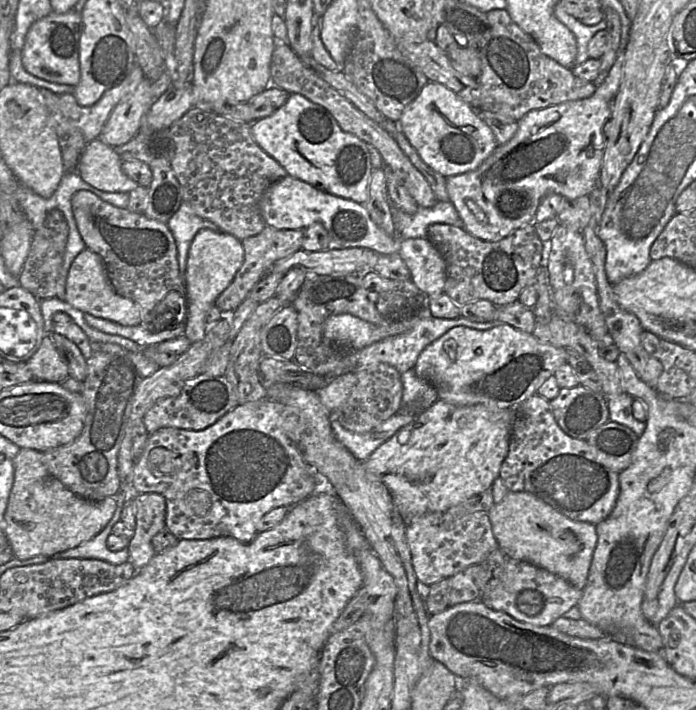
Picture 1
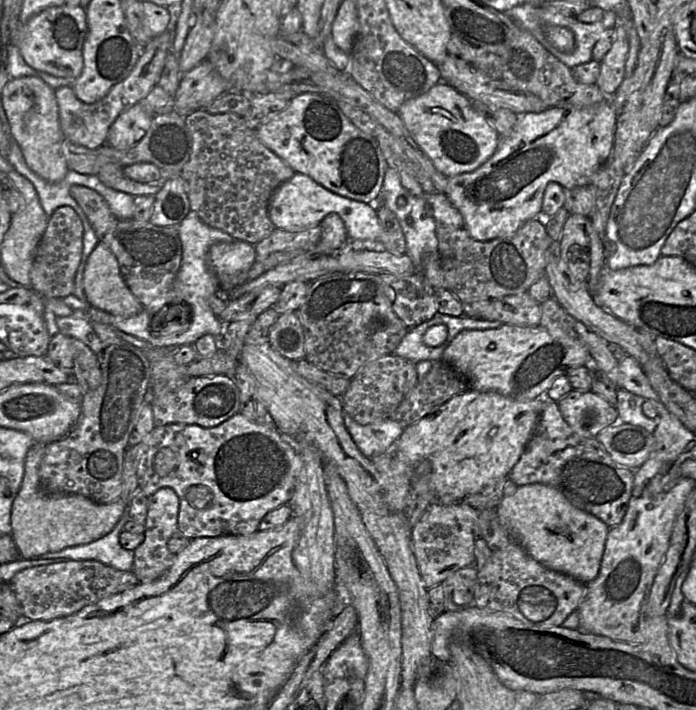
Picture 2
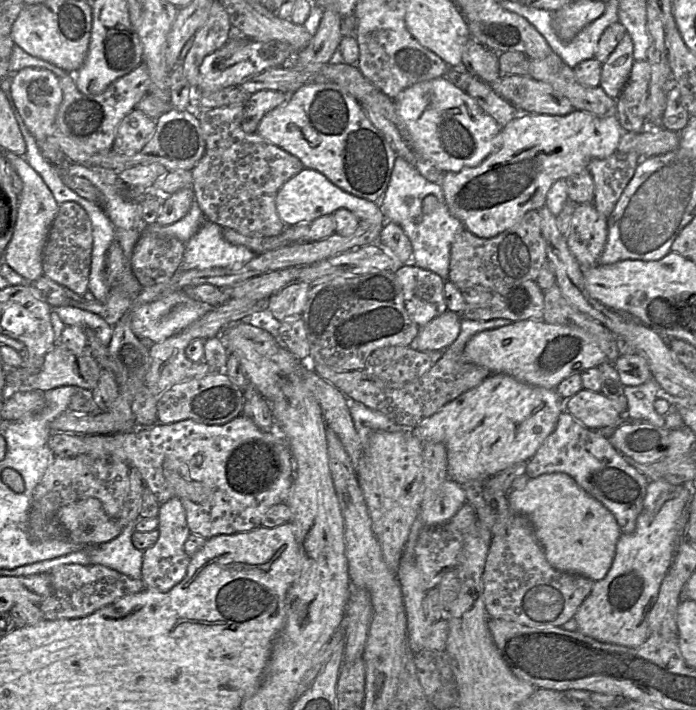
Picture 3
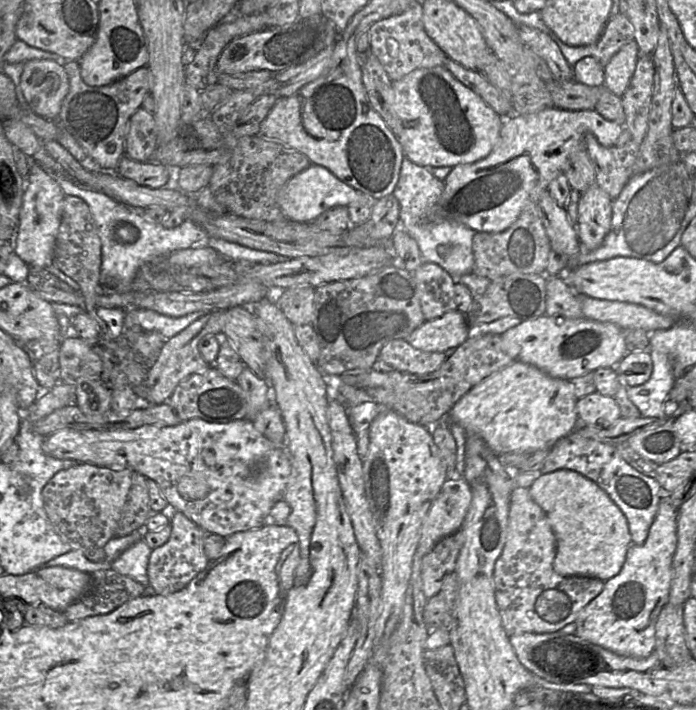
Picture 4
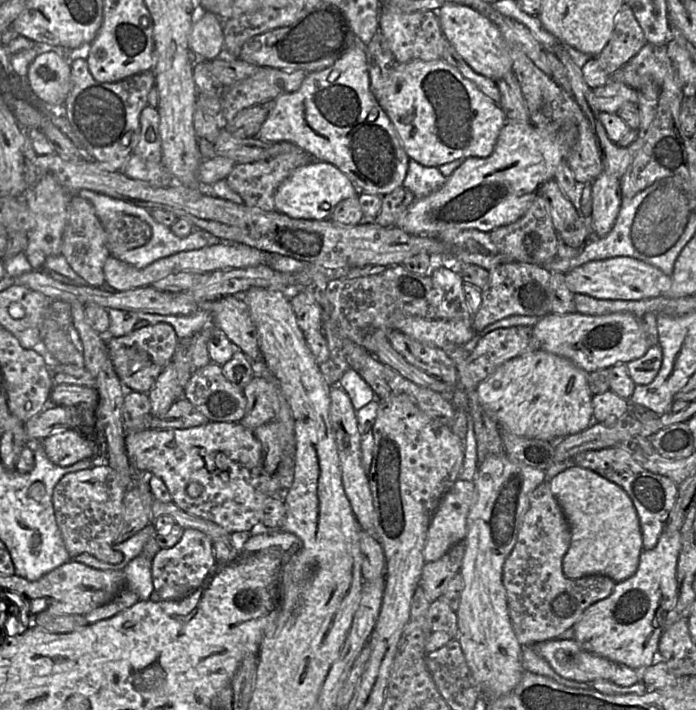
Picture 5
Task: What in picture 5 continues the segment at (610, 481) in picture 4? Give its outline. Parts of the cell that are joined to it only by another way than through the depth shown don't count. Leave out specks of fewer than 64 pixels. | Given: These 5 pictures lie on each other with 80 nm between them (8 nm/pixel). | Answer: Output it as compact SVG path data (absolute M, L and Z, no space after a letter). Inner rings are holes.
M613 447L581 452L567 460L572 460L577 467L595 471L626 491L639 517L643 549L653 549L666 526L669 514L675 504L678 494L678 484L666 476L648 471L629 453Z

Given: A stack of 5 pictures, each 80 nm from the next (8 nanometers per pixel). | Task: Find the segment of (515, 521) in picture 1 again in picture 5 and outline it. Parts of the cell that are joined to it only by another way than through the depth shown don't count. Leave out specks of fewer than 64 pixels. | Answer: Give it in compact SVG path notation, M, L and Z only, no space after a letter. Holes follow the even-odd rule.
M572 467L546 481L561 506L571 531L562 569L570 579L603 575L616 583L635 574L643 549L640 521L626 491L593 470Z

